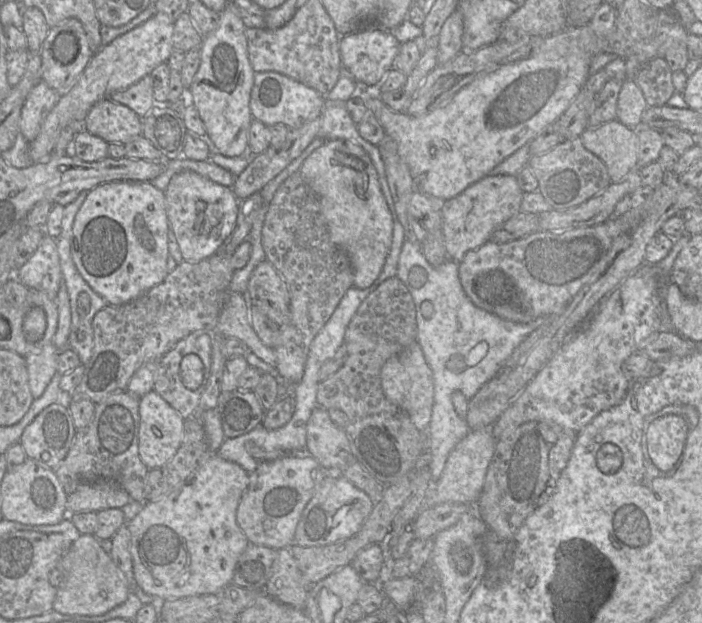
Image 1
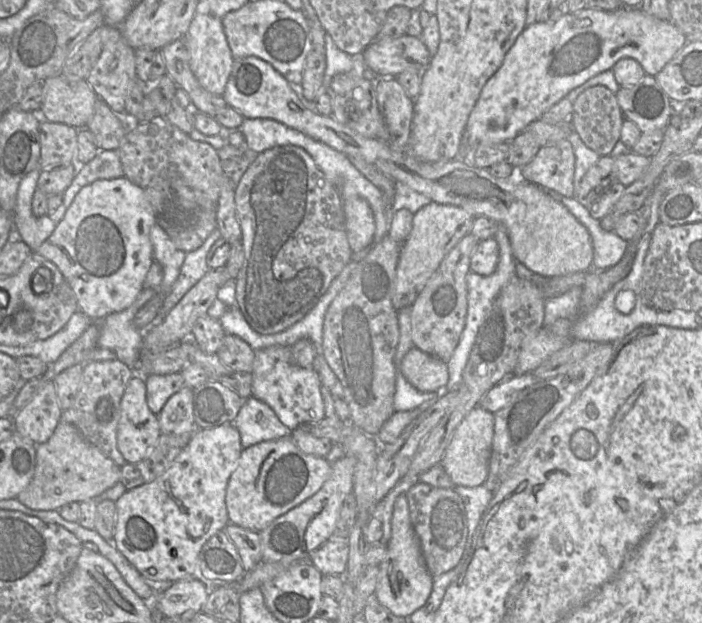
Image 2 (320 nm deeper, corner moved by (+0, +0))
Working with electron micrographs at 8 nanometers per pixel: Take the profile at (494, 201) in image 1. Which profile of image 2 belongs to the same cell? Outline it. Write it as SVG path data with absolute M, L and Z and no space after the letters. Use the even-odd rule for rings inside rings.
M430 201L413 215L412 229L400 246L396 268L392 304L398 312L413 304L450 250L464 236L470 234L473 221L474 217L462 208L433 201Z

